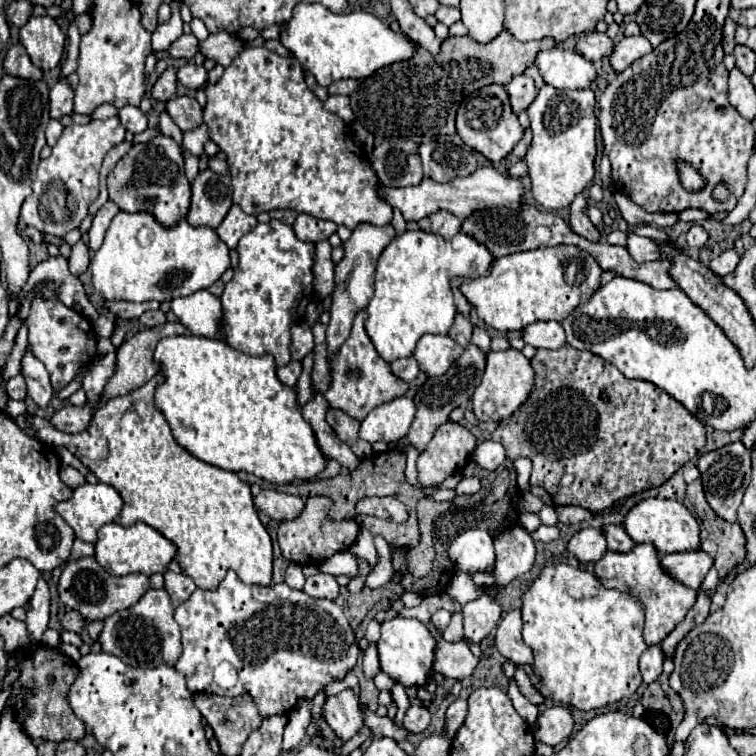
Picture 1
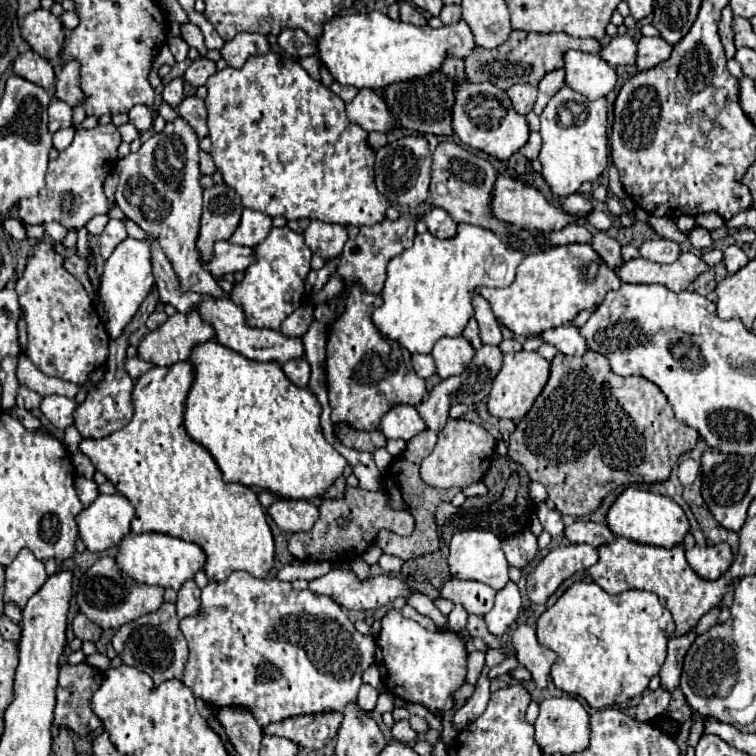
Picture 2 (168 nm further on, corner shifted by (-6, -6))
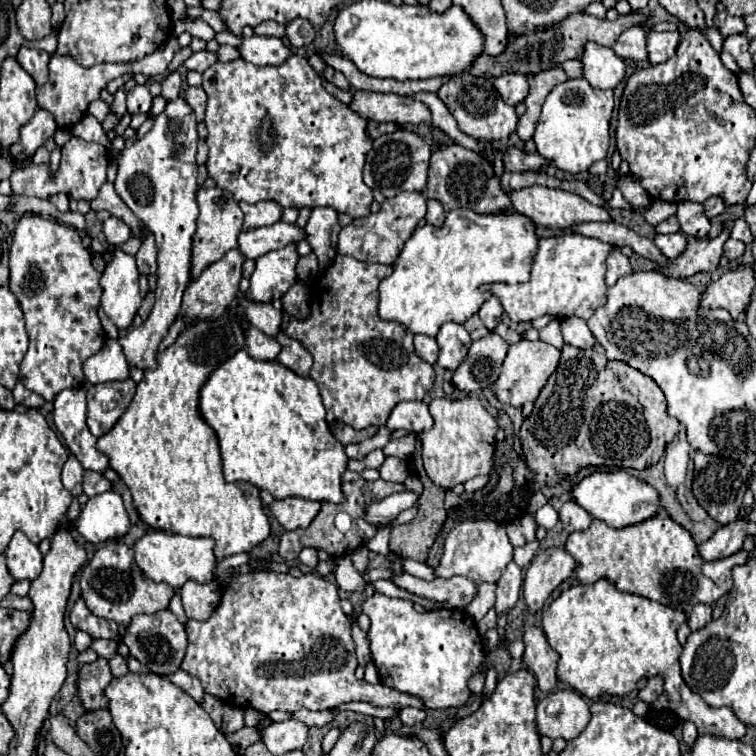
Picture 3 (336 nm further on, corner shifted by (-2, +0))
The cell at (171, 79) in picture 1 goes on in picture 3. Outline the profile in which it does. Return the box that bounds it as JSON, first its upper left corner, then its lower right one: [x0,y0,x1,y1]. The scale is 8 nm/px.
[161,72,181,100]

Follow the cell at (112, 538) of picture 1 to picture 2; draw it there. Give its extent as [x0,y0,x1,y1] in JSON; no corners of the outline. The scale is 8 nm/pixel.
[115,532,205,590]

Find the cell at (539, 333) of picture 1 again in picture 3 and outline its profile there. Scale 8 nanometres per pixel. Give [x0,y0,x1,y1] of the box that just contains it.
[561,318,597,348]

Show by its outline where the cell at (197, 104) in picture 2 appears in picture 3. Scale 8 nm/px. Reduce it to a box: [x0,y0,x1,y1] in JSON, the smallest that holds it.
[183,86,207,122]

